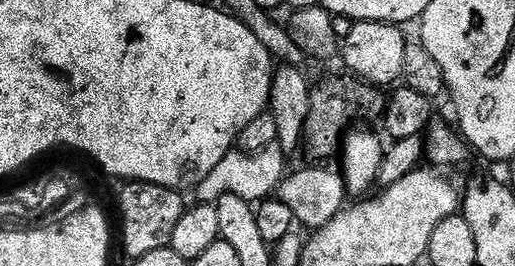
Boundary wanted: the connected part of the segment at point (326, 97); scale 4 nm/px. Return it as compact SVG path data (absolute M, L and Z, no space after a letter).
M353 75L346 77L326 77L322 82L315 84L310 91L308 103L308 119L306 120L306 133L302 136L301 148L306 149L310 157L315 157L315 162L326 163L329 157L337 158L340 146L348 130L353 126L353 121L362 116L366 121L376 122L386 110L387 94L373 83L363 83Z

